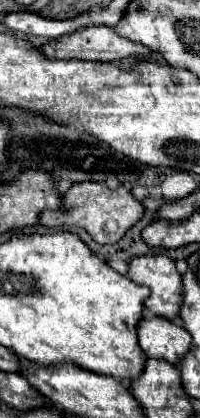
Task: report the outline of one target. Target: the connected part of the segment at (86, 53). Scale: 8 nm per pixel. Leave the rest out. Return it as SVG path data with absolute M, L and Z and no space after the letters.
M99 24L99 26L85 26L81 30L75 30L73 34L65 34L61 38L49 40L39 48L47 58L75 58L75 60L91 60L91 62L113 62L121 58L149 58L153 54L151 48L143 46L141 42L133 42L121 34L115 34L111 26Z

